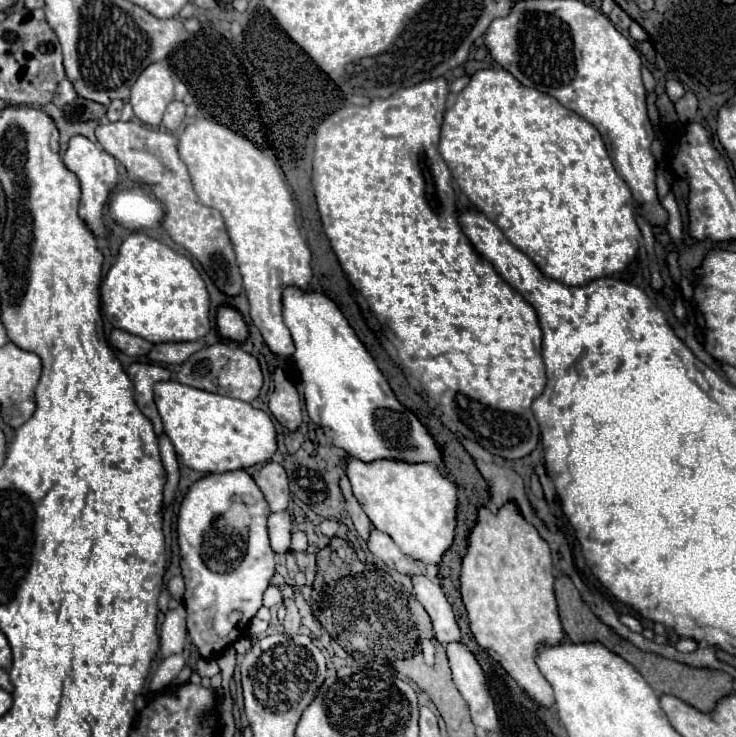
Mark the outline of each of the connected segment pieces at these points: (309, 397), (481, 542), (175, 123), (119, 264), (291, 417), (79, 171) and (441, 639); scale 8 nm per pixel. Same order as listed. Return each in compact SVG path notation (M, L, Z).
M288 285L282 291L282 317L296 345L292 361L304 383L306 411L336 447L362 461L406 459L434 465L442 461L434 439L416 415L398 403L376 361L328 295Z
M514 501L502 505L496 513L488 507L478 507L476 515L476 525L468 535L468 551L462 557L460 569L460 593L470 629L478 645L484 647L536 703L550 707L554 703L552 687L534 663L536 643L558 645L566 641L554 599L550 547L538 529L524 519Z
M172 101L168 107L166 107L166 113L164 113L164 119L162 123L166 125L166 129L178 129L182 123L184 123L184 117L186 117L186 105L182 101Z
M132 233L122 241L116 263L102 281L100 295L104 315L118 329L150 343L198 341L210 329L208 291L192 261L144 233Z
M282 369L274 371L274 393L270 395L268 409L272 416L286 429L296 431L302 423L300 395L296 387L286 379Z
M74 135L68 143L66 153L64 153L64 165L72 173L76 173L76 177L80 179L80 187L82 187L82 199L80 199L80 211L78 211L80 217L96 233L96 237L104 237L106 231L104 231L104 225L102 225L102 209L104 209L104 203L108 201L110 191L118 183L116 159L110 153L106 153L98 143L92 143L84 135Z
M414 575L412 583L414 583L416 599L422 603L422 607L426 609L426 613L432 619L432 627L434 627L438 643L448 645L448 643L460 641L460 629L456 625L452 605L448 603L440 585L432 583L424 575Z

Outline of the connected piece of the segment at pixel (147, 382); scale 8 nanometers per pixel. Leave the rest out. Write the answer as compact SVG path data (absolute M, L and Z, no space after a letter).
M132 363L126 369L126 373L128 373L128 377L134 383L134 399L136 399L138 407L140 407L140 411L152 421L156 435L162 437L164 429L162 429L162 421L160 421L158 409L154 405L152 385L158 383L158 381L170 379L170 371L160 367L160 365L154 365L154 363Z

